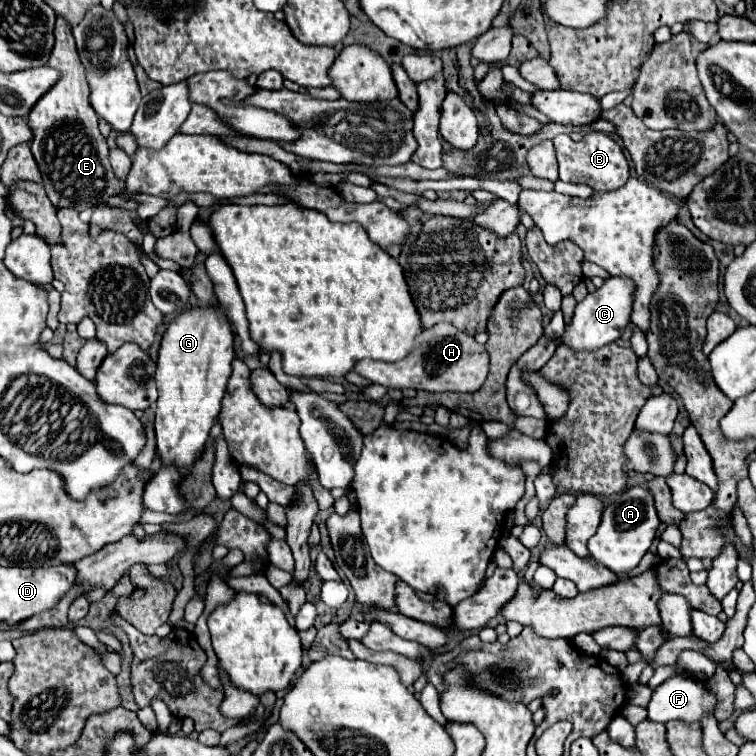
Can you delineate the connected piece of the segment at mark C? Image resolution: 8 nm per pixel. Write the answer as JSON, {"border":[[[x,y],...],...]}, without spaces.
{"border":[[[612,276],[610,280],[606,280],[602,288],[598,288],[596,292],[588,294],[582,302],[578,302],[572,324],[566,328],[560,342],[570,346],[572,350],[598,350],[620,338],[620,334],[624,332],[622,328],[626,328],[630,322],[634,292],[634,280],[626,280],[626,276]]]}

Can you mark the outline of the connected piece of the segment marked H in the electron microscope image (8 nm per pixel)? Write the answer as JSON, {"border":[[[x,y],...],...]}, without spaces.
{"border":[[[440,322],[424,330],[416,338],[412,354],[408,354],[404,360],[394,364],[362,360],[356,364],[354,370],[360,376],[384,388],[414,388],[414,390],[426,390],[426,392],[472,394],[482,388],[488,376],[488,352],[482,344],[474,340],[474,336],[460,332],[448,322]]]}

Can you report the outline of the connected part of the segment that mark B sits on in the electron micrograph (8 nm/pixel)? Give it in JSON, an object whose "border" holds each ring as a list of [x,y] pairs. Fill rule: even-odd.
{"border":[[[588,132],[582,136],[580,142],[574,142],[568,134],[560,134],[552,142],[556,148],[562,182],[588,184],[594,190],[616,190],[622,188],[630,178],[630,164],[620,144],[604,132]]]}

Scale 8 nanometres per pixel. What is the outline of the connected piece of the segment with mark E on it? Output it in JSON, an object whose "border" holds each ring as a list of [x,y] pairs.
{"border":[[[64,18],[56,20],[56,44],[52,50],[52,56],[48,60],[48,66],[56,68],[62,72],[62,78],[58,80],[56,88],[50,88],[40,100],[38,104],[32,108],[30,116],[28,116],[28,126],[34,132],[34,140],[30,142],[32,146],[32,154],[40,166],[42,172],[42,186],[50,198],[50,202],[56,208],[84,208],[90,206],[98,200],[106,200],[110,196],[116,194],[126,194],[126,182],[118,180],[112,172],[110,160],[108,160],[108,144],[106,138],[100,134],[98,130],[98,116],[94,112],[94,108],[90,106],[90,88],[88,88],[88,80],[86,80],[86,72],[84,66],[80,64],[80,56],[76,52],[76,44],[74,44],[74,36],[72,36],[72,28],[68,28],[68,22]]]}

